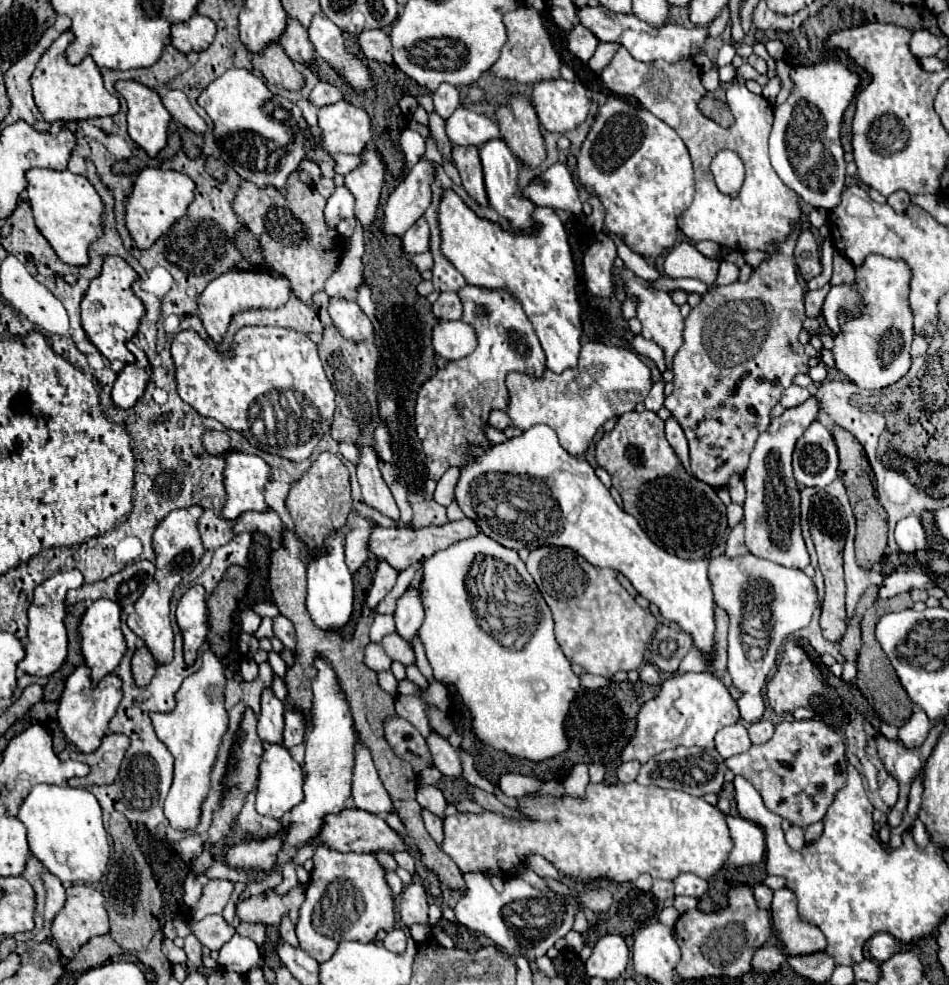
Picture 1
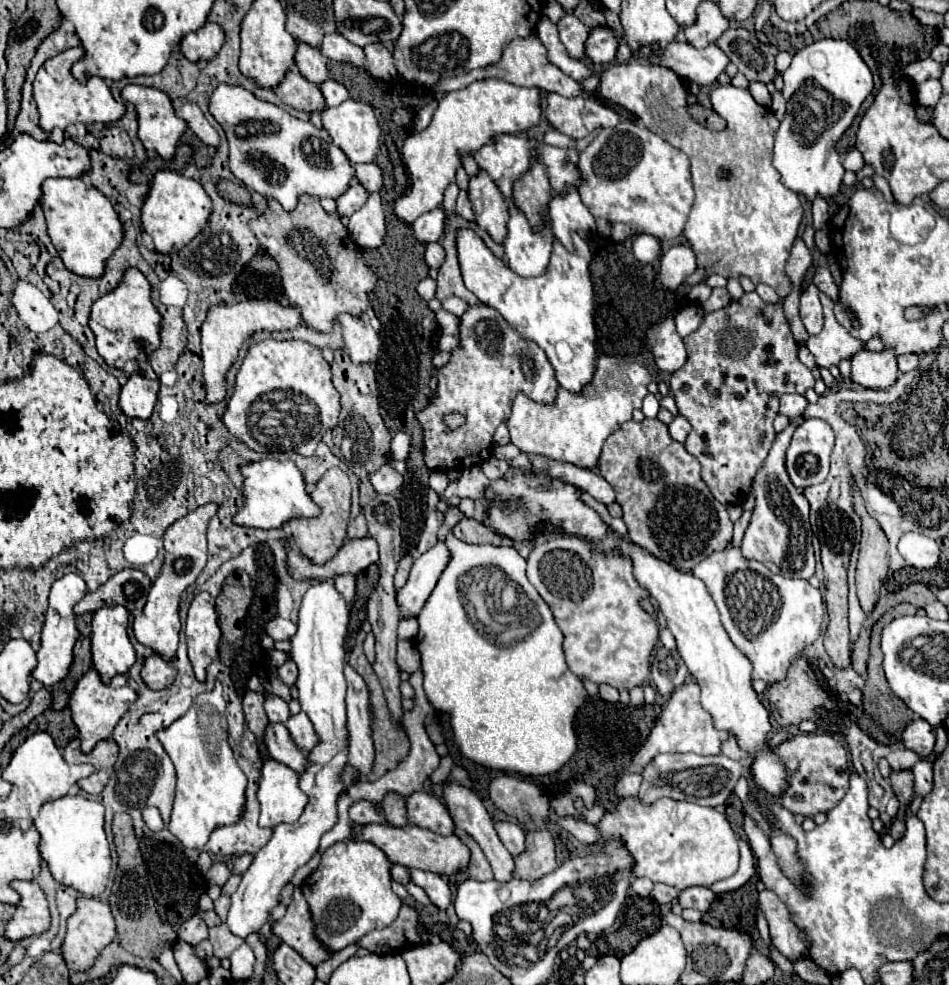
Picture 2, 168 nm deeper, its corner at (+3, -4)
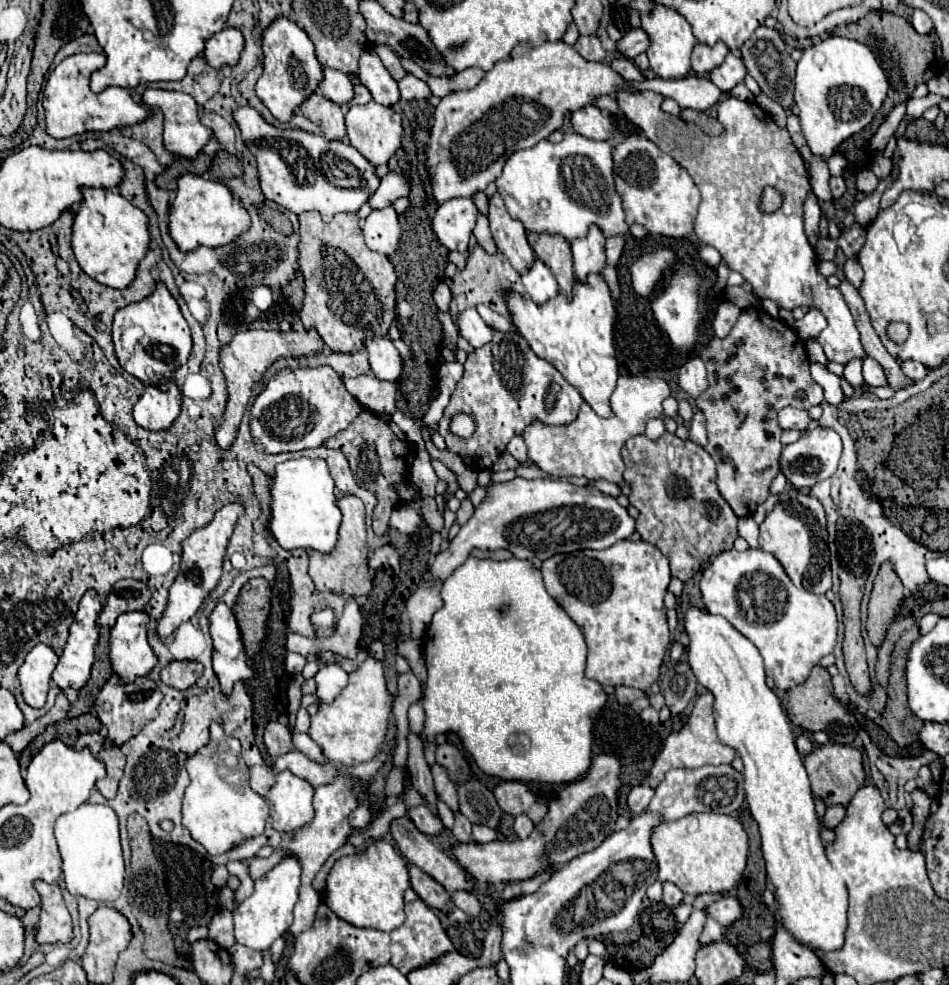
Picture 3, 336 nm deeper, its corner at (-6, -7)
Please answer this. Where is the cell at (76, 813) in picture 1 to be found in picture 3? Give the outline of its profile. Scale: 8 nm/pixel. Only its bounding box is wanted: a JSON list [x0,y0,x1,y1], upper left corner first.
[55,802,125,904]

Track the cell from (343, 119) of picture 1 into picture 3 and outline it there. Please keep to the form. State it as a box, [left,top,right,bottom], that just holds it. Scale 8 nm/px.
[345,100,403,166]

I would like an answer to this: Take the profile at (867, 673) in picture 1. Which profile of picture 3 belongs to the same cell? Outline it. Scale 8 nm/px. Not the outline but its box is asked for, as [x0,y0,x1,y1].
[879,626,923,746]

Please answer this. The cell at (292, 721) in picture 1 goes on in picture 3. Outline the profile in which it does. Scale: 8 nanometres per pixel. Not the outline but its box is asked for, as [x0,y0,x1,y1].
[309,658,393,766]

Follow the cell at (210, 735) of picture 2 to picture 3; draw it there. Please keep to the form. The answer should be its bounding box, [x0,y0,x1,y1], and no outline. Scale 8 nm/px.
[183,724,269,854]

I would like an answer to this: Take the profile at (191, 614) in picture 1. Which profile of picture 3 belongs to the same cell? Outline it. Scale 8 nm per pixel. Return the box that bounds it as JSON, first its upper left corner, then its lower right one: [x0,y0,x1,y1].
[211,602,255,696]

